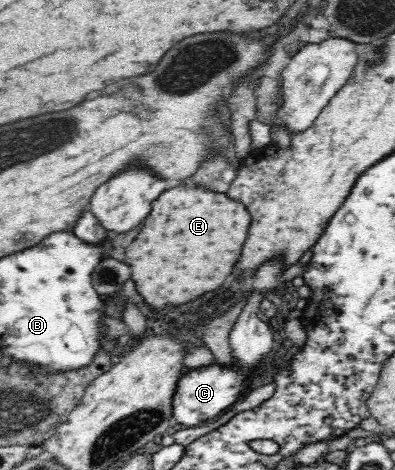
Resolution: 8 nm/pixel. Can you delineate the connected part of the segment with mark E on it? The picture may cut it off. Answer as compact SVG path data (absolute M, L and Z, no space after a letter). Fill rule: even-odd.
M179 185L165 191L153 203L151 215L125 253L127 263L133 267L137 291L153 307L187 303L207 291L215 291L217 287L213 285L223 285L233 273L249 225L251 217L245 205L229 195L201 185Z

